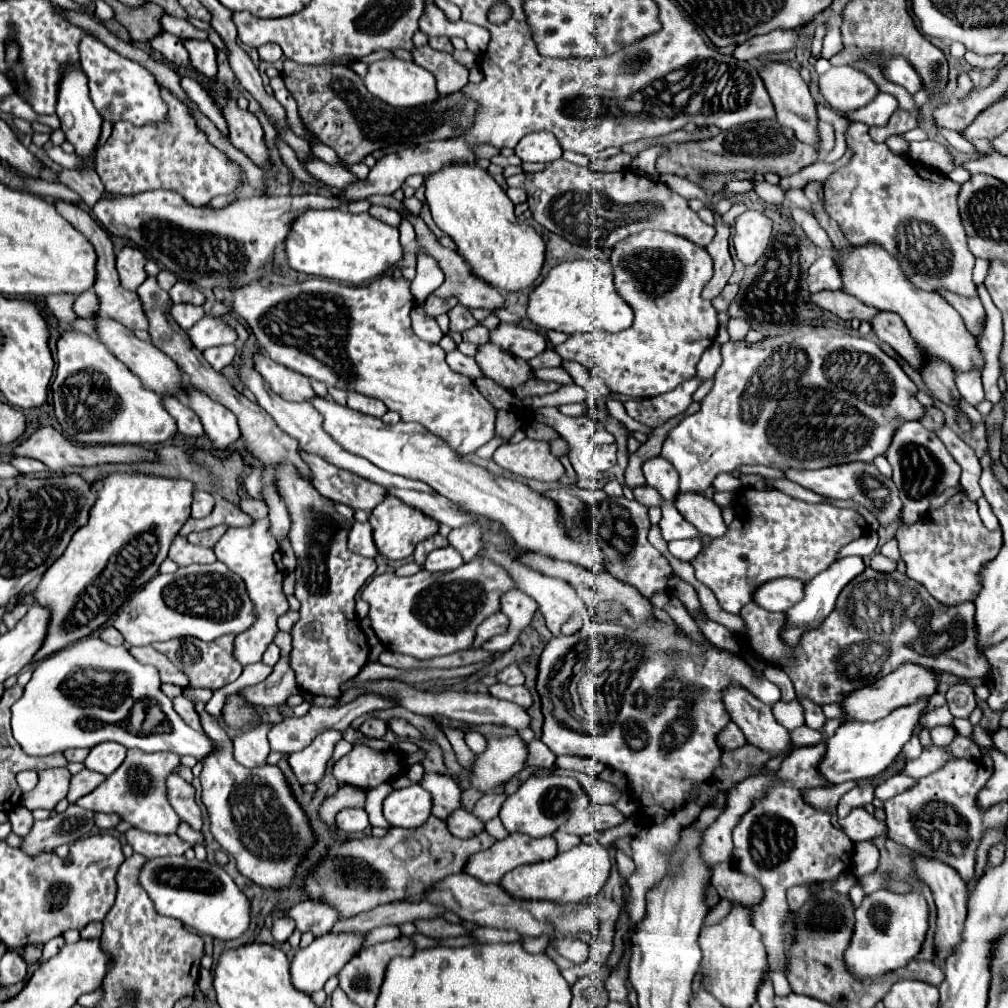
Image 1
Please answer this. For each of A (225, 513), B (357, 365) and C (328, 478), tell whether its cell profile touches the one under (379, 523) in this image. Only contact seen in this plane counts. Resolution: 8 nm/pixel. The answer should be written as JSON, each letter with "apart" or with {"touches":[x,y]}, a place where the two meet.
{"A":"apart","B":"apart","C":{"touches":[379,503]}}

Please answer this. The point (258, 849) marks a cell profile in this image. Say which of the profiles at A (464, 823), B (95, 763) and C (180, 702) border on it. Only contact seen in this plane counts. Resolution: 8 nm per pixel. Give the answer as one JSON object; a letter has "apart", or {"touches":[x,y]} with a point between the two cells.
{"A":"apart","B":"apart","C":{"touches":[198,714]}}

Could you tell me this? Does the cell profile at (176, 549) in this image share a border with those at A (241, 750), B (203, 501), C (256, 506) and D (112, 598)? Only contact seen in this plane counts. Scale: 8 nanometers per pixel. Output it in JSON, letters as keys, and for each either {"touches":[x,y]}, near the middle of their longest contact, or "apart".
{"A":"apart","B":"apart","C":"apart","D":{"touches":[170,544]}}

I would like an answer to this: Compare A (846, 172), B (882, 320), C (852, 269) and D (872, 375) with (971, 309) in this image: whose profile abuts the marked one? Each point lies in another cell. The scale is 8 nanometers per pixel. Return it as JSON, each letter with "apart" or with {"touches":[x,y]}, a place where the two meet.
{"A":{"touches":[957,293]},"B":"apart","C":{"touches":[958,313]},"D":"apart"}

